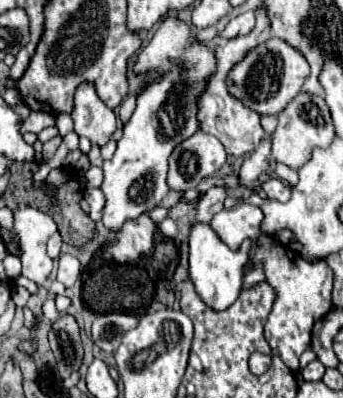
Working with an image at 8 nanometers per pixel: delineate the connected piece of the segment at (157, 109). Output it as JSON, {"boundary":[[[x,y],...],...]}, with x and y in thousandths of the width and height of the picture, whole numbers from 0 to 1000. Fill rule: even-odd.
{"boundary":[[[484,45],[443,106],[408,131],[402,156],[391,166],[397,181],[496,181],[496,201],[507,206],[501,231],[490,236],[490,191],[472,206],[449,206],[426,221],[420,236],[402,241],[397,276],[373,312],[362,317],[362,337],[344,352],[344,372],[321,402],[297,412],[303,457],[292,477],[309,492],[309,513],[297,523],[297,563],[321,583],[350,583],[367,553],[397,553],[426,528],[443,528],[472,508],[472,497],[496,482],[484,467],[484,417],[490,392],[507,367],[542,347],[554,347],[577,327],[571,302],[571,246],[577,231],[595,226],[601,191],[624,181],[624,131],[612,116],[583,108],[557,93],[542,60]],[[548,146],[548,161],[519,171],[519,151]]]}

